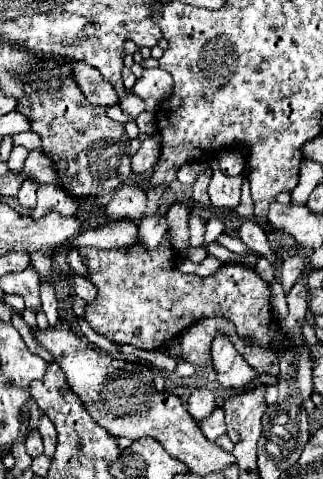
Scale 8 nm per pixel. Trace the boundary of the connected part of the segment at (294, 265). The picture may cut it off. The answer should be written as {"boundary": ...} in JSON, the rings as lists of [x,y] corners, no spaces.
{"boundary":[[[293,254],[289,258],[283,260],[283,266],[281,266],[281,284],[283,284],[283,290],[287,292],[305,272],[305,258],[299,256],[299,254]]]}

